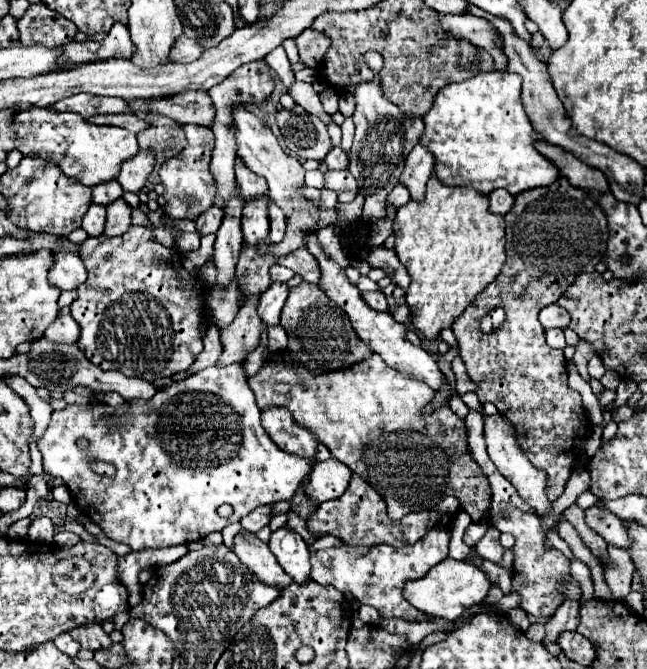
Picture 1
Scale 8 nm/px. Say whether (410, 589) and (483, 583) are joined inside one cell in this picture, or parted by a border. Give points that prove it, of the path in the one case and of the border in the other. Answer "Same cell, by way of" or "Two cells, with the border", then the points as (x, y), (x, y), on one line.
Same cell, by way of (463, 594)

